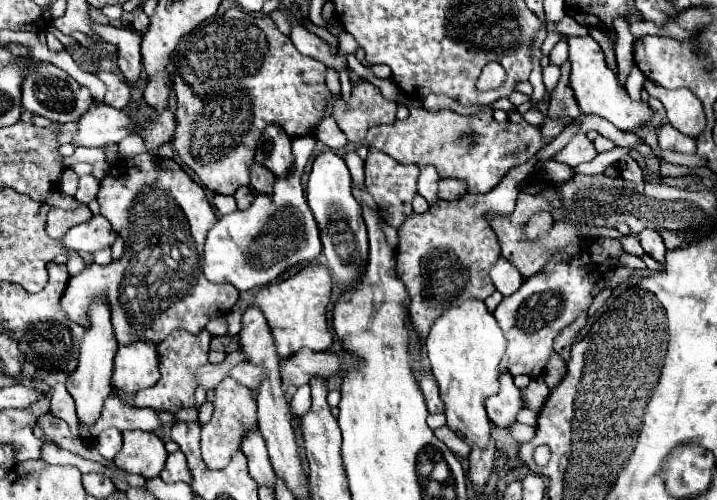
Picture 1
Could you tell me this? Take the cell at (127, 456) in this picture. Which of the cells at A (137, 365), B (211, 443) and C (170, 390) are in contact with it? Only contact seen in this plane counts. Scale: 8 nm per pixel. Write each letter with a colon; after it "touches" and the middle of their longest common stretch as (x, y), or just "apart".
A: apart
B: apart
C: apart

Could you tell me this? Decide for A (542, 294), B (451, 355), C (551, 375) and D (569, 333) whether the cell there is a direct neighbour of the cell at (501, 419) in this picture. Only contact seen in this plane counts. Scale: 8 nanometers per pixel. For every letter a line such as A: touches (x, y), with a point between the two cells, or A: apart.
A: touches (507, 372)
B: touches (491, 395)
C: apart
D: apart

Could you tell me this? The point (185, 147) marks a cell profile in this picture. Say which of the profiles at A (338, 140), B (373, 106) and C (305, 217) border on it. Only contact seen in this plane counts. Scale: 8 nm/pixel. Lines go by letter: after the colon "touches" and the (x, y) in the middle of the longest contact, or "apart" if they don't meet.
A: touches (318, 122)
B: touches (327, 104)
C: touches (302, 135)

